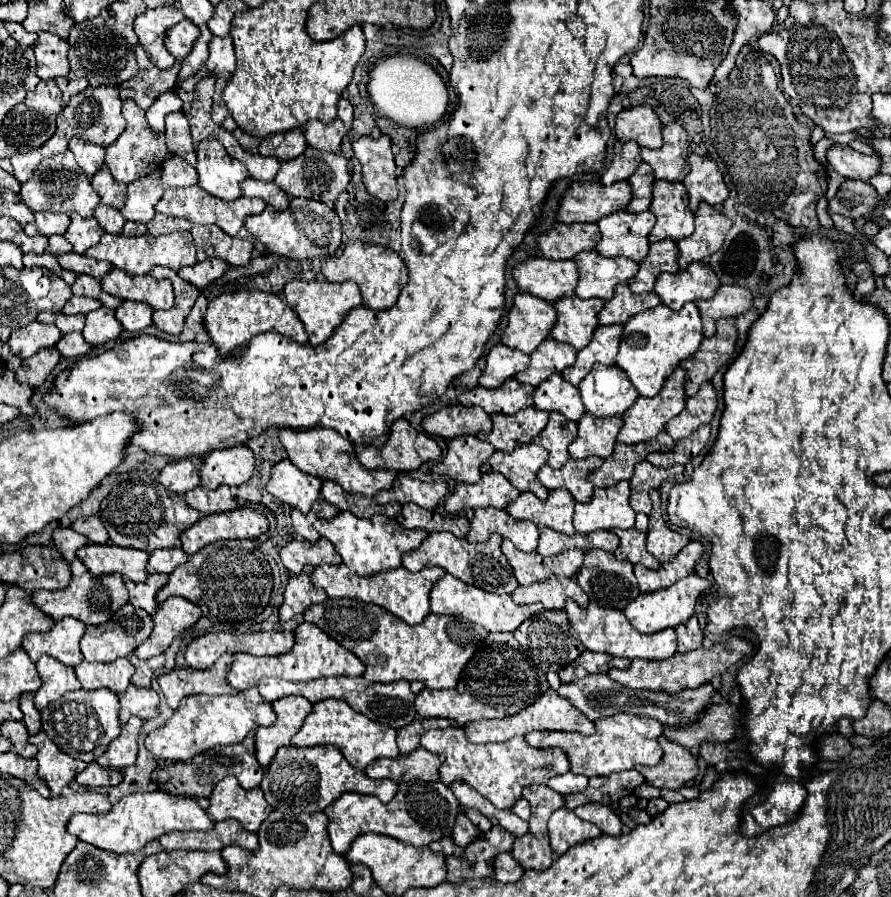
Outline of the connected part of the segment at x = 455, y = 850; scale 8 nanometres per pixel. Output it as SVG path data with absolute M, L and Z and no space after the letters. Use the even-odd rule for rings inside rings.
M443 838L443 840L431 842L431 844L429 844L429 848L431 848L433 852L443 852L445 856L451 856L451 854L461 856L461 854L463 854L463 848L459 848L451 838Z

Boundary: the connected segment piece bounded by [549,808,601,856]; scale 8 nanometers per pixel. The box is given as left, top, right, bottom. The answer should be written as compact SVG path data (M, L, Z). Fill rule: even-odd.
M561 808L561 810L553 812L553 816L549 820L549 836L551 836L553 852L557 856L561 856L571 846L601 836L601 830L595 824L583 822L581 818L577 818L571 810Z

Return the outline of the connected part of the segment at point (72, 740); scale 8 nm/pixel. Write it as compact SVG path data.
M75 690L67 692L67 696L51 702L47 708L41 710L41 724L47 736L69 756L75 756L83 762L93 762L97 756L101 756L109 742L119 736L121 724L117 718L119 712L119 700L117 696L107 690Z

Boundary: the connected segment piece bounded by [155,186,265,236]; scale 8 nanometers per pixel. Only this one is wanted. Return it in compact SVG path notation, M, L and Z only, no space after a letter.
M189 186L189 188L169 188L165 190L163 198L157 202L155 210L161 212L161 214L167 214L167 216L179 216L179 218L187 218L191 220L193 224L215 224L219 226L225 234L231 234L231 236L237 236L237 232L241 230L243 226L243 220L251 214L259 214L263 212L265 208L265 202L259 200L259 198L237 198L237 200L231 200L231 202L225 202L217 196L211 196L209 192L205 192L201 186Z

